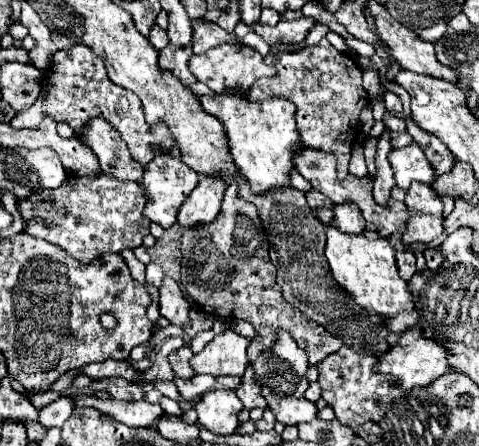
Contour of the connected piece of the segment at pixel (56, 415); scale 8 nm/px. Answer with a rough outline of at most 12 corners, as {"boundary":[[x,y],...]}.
{"boundary":[[55,400],[39,410],[45,428],[61,426],[73,412],[71,400]]}

